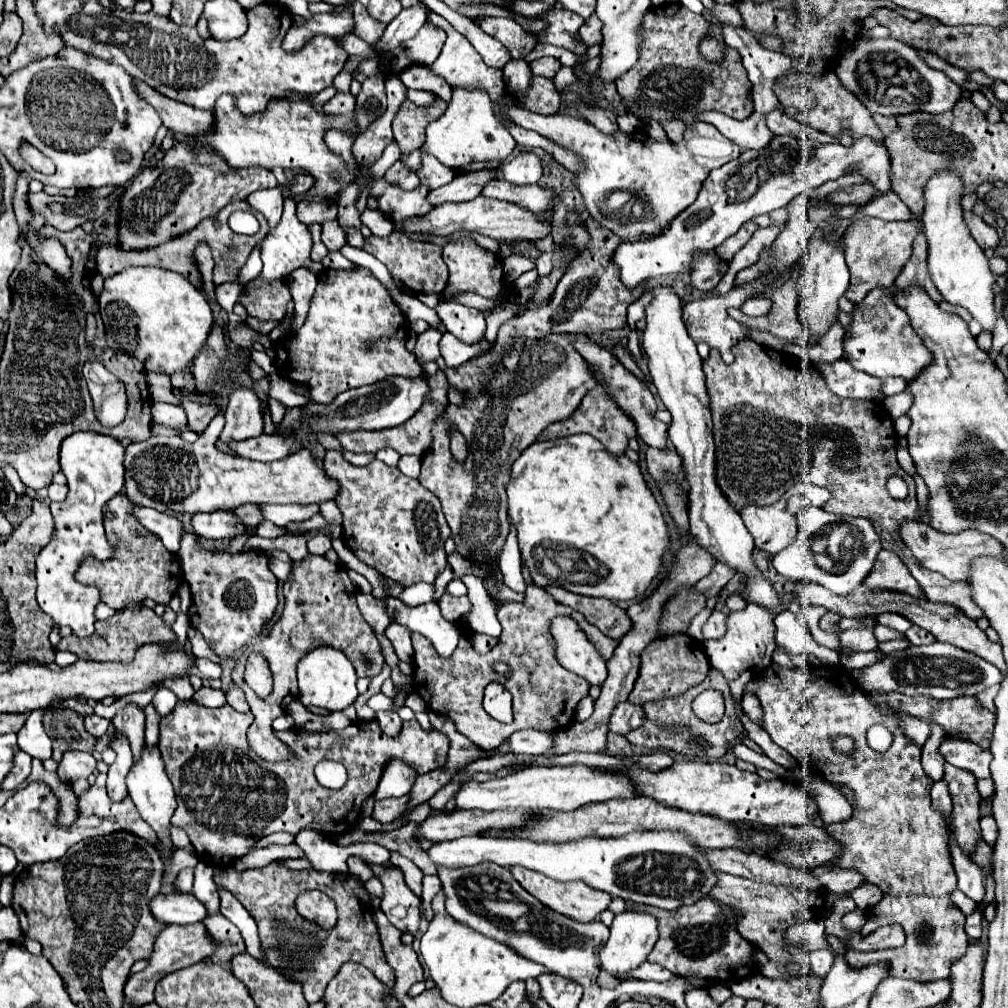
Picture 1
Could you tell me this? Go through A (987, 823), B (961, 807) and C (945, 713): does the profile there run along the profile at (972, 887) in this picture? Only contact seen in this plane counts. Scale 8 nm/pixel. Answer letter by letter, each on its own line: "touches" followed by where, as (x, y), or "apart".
A: apart
B: touches (958, 845)
C: touches (951, 860)

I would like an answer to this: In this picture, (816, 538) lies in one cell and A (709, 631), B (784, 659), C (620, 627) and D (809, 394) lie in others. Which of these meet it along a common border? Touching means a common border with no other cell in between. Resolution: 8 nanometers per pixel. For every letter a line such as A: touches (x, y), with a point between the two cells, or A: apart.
A: apart
B: apart
C: apart
D: touches (859, 516)

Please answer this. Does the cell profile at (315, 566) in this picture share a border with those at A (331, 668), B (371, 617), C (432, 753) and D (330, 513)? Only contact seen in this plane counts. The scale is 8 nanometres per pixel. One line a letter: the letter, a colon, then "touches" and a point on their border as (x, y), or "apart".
A: touches (315, 649)
B: touches (363, 617)
C: touches (275, 738)
D: apart

